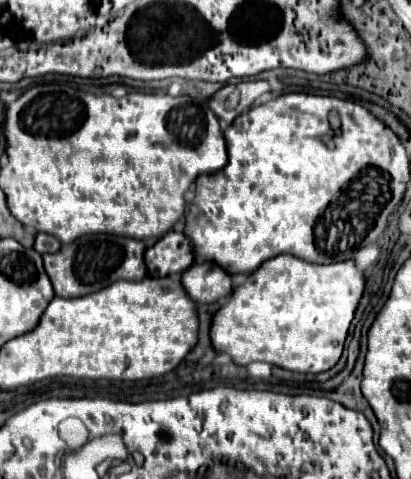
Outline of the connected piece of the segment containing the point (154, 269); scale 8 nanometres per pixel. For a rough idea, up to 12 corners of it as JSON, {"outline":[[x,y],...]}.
{"outline":[[169,231],[145,251],[149,277],[181,273],[193,263],[191,243]]}

